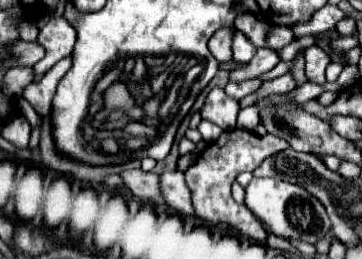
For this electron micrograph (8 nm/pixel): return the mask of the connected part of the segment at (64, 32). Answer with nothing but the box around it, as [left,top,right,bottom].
[32,18,76,74]

